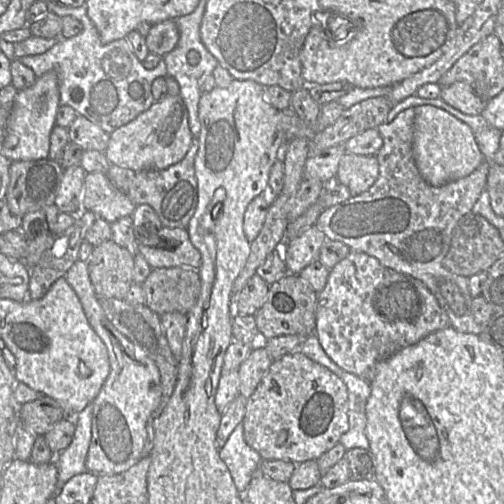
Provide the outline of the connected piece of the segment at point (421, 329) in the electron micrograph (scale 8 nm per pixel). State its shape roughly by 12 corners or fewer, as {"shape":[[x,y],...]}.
{"shape":[[351,250],[314,334],[367,381],[449,326],[420,280]]}

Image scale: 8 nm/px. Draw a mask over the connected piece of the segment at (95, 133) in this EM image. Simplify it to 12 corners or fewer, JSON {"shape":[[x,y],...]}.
{"shape":[[81,115],[67,128],[84,151],[105,152],[110,135]]}

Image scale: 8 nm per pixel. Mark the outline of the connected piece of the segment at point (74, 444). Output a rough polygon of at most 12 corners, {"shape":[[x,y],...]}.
{"shape":[[92,403],[74,419],[69,447],[55,455],[59,495],[72,477],[87,472]]}

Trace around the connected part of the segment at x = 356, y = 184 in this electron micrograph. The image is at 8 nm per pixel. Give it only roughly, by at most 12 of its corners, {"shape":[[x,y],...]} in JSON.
{"shape":[[345,153],[335,180],[352,196],[379,176],[376,156]]}

